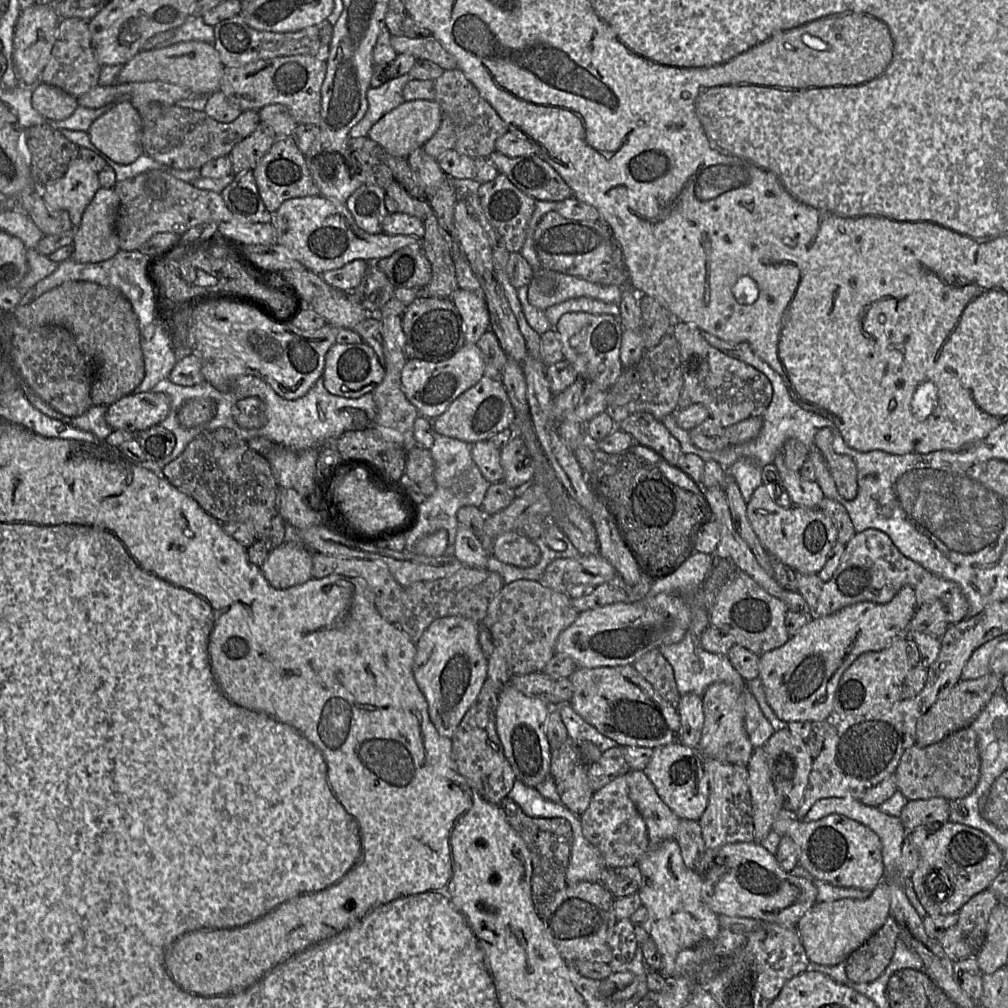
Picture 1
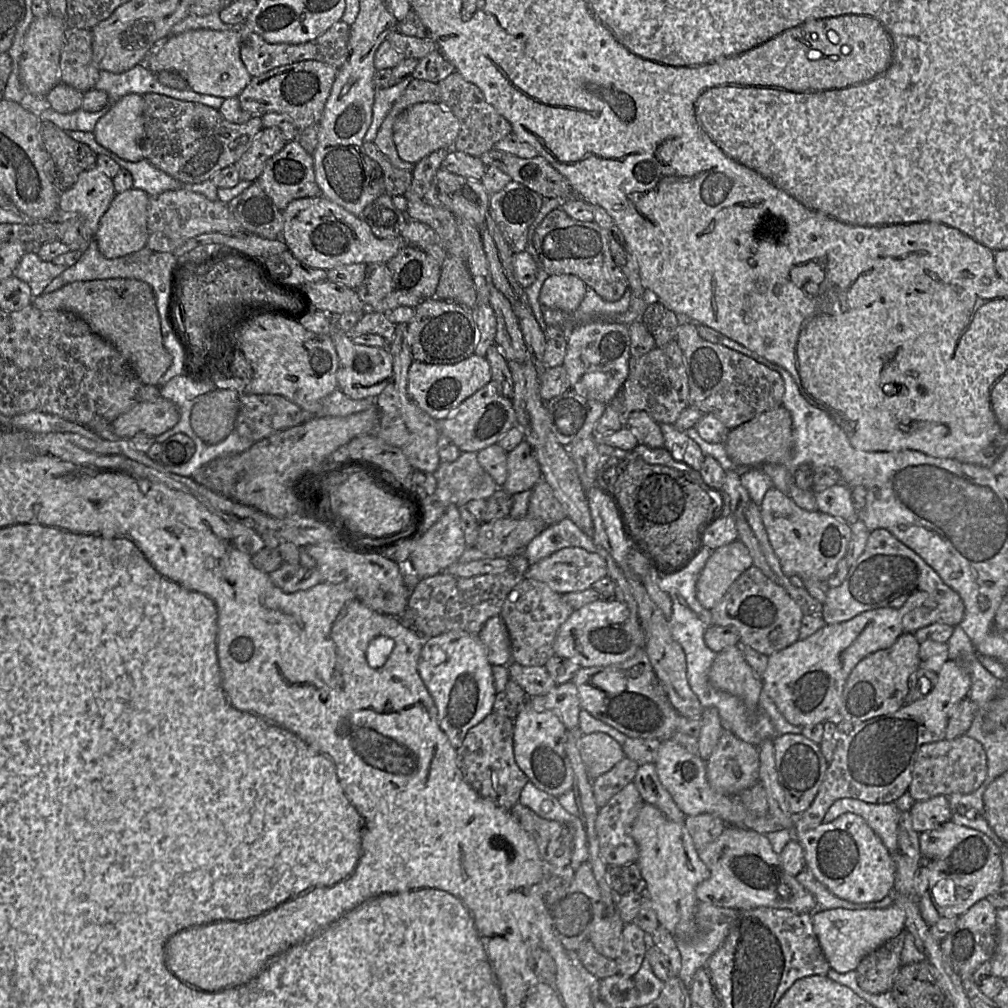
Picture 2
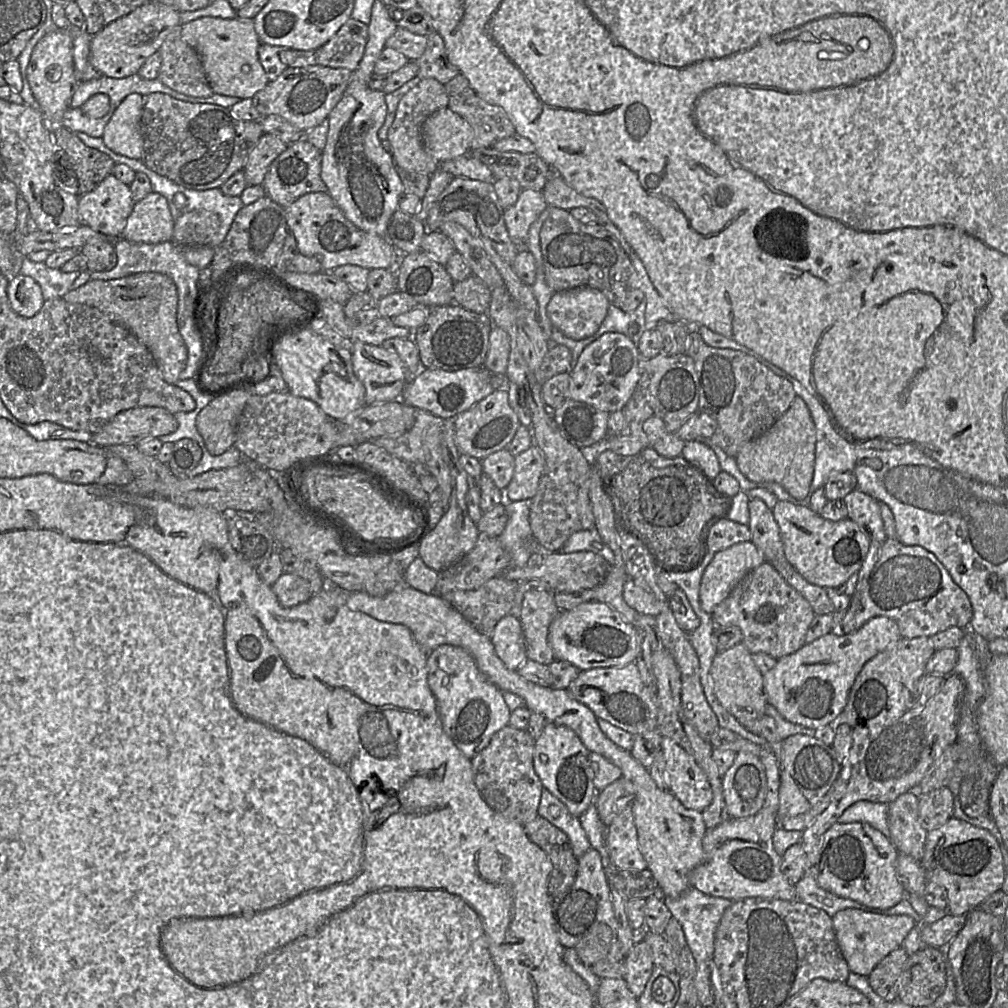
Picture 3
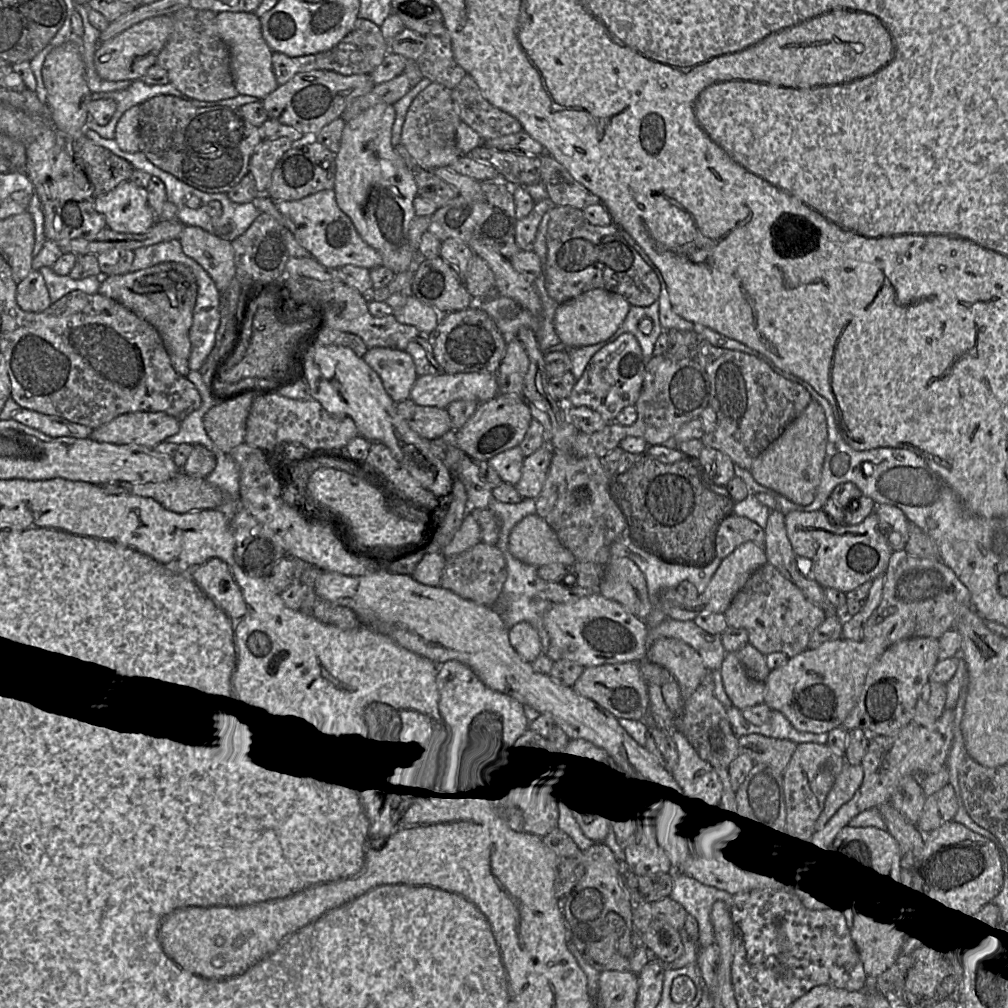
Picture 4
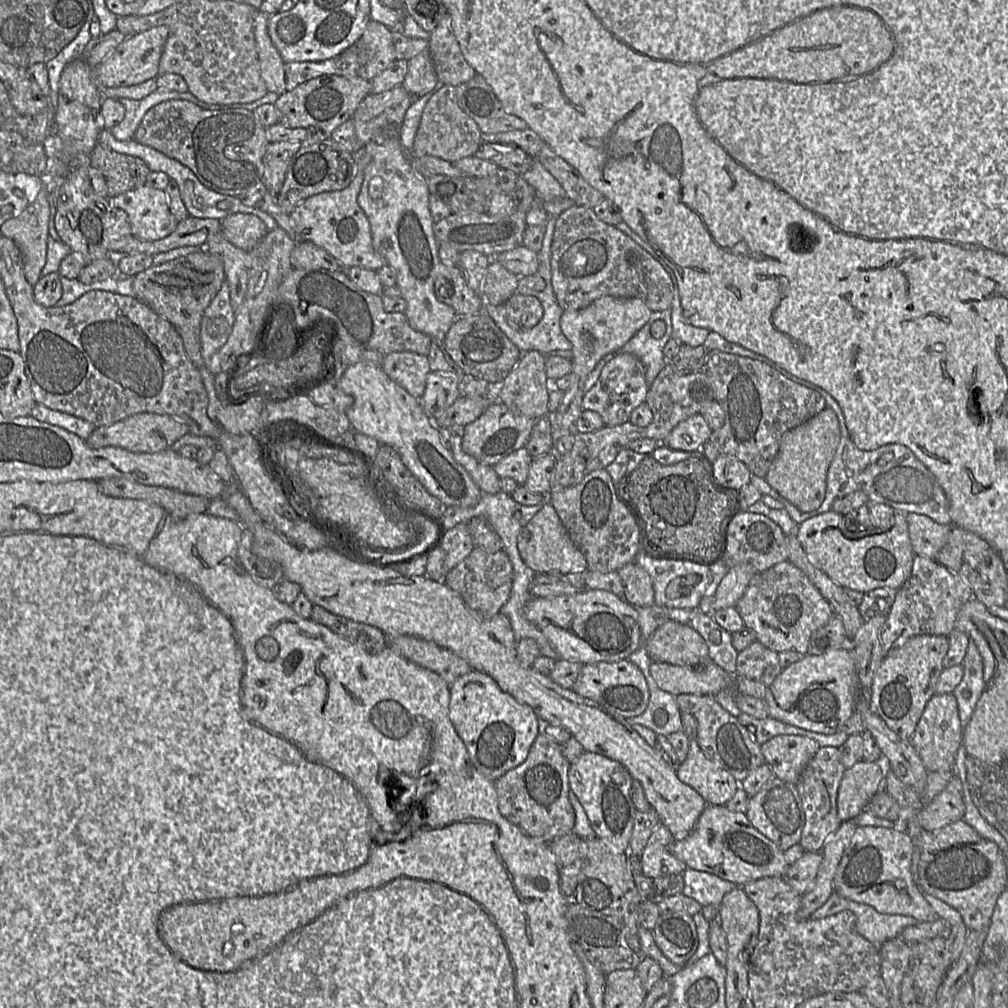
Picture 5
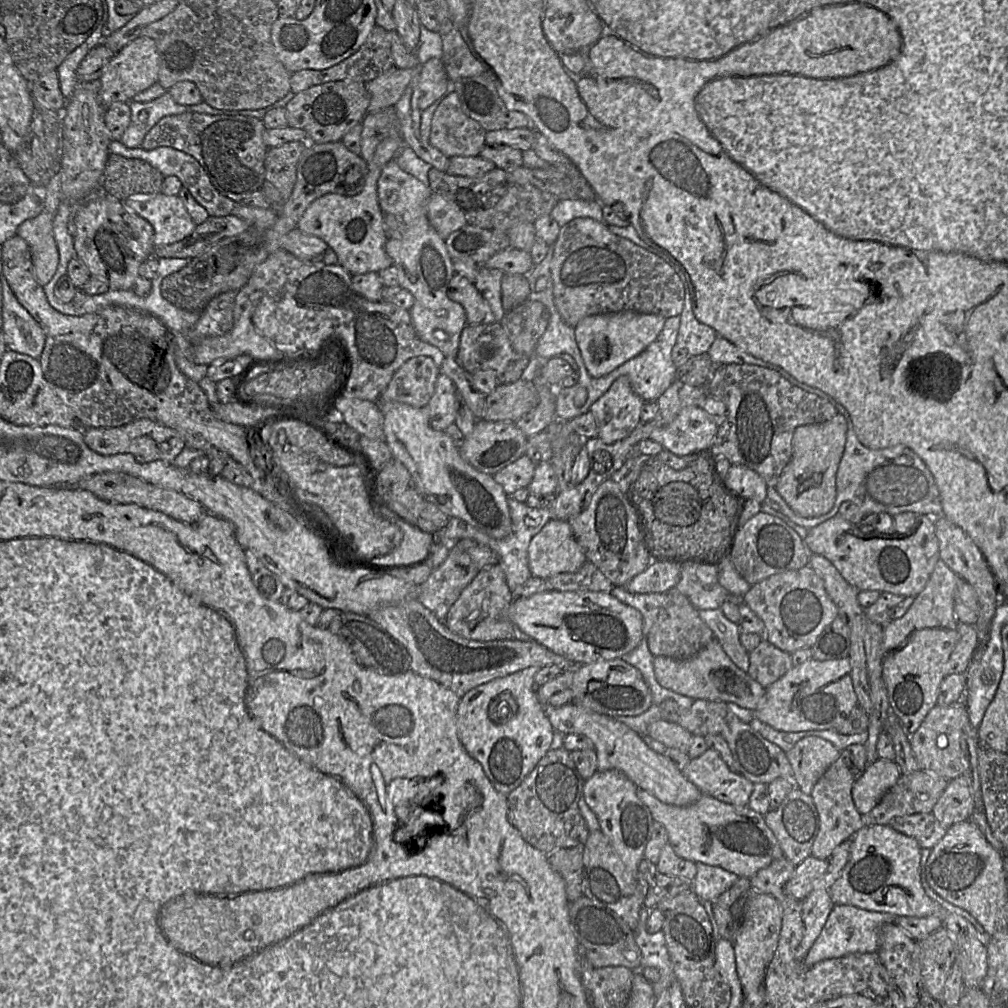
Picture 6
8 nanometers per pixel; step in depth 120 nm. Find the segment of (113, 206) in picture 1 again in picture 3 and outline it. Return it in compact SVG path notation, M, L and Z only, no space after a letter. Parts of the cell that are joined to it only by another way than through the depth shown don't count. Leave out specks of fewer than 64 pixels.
M152 191L134 204L121 238L133 243L157 244L171 241L173 228L167 200Z

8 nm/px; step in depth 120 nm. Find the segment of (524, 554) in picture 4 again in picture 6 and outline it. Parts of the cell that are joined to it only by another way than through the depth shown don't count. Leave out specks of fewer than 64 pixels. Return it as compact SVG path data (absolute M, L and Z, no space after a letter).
M556 519L549 520L532 538L527 557L531 575L540 579L576 572L587 562L569 522Z

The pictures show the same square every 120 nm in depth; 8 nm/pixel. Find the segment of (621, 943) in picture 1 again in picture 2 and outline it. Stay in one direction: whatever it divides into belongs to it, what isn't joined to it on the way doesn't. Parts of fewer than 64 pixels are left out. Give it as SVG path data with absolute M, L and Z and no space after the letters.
M627 923L622 931L623 947L617 962L618 973L634 977L645 959L649 947L649 935L635 923Z

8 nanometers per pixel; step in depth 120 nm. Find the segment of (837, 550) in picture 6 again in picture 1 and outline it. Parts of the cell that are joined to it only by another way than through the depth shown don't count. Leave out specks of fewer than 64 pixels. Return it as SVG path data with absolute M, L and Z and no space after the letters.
M764 485L756 488L747 502L747 517L769 554L797 573L818 575L825 565L827 555L838 541L833 521L820 508L795 505L783 508L775 503Z

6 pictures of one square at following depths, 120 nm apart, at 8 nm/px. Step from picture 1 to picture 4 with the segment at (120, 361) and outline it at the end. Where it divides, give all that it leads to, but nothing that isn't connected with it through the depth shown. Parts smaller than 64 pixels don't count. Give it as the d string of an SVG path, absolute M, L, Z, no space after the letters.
M163 262L126 274L104 276L98 293L119 302L155 327L174 370L185 377L190 373L190 328L197 298L197 282L189 267L177 262Z

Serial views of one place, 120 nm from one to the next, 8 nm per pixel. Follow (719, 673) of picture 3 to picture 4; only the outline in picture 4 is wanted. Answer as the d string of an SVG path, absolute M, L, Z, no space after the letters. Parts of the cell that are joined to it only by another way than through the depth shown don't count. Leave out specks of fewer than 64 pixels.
M727 652L719 670L725 692L732 706L743 710L762 704L766 685L751 678L737 658L736 652Z

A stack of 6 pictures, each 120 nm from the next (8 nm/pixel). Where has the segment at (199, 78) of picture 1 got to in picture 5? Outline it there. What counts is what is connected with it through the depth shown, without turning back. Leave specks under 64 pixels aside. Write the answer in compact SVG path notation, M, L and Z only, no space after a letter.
M260 11L254 25L260 72L268 92L281 95L286 88L285 62L268 34L268 16Z

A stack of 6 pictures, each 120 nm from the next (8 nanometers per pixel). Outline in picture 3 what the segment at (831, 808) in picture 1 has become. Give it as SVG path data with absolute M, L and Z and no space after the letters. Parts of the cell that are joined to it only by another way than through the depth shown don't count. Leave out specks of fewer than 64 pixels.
M858 801L843 812L837 823L865 822L890 837L888 808L889 805L885 803Z

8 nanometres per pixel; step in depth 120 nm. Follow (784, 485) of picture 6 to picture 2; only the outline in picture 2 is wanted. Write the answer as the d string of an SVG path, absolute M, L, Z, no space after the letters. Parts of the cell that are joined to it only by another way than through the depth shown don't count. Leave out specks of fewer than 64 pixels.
M780 406L731 429L726 440L726 450L735 465L756 468L766 463L785 464L791 457L793 443L791 414Z

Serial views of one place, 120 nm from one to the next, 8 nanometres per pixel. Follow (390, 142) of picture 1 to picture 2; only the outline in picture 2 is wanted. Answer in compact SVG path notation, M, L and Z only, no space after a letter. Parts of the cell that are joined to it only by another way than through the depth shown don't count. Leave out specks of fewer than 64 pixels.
M423 102L404 110L393 125L393 140L399 157L412 164L431 153L440 150L451 150L458 136L460 124L456 116L441 103Z

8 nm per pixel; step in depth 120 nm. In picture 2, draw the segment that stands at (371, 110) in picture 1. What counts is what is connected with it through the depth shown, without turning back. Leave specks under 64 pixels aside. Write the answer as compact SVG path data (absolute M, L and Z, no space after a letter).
M409 76L396 85L383 89L376 89L373 103L372 123L364 136L364 142L374 141L381 124L389 114L395 102L400 98L413 79L412 76Z

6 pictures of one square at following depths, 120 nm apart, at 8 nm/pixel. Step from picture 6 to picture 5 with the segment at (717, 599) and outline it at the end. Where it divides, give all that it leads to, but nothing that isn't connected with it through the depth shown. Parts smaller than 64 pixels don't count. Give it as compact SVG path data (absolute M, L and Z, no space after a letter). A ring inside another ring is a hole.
M644 551L637 553L635 563L650 576L654 591L654 604L662 607L698 609L701 599L707 596L705 596L705 592L700 596L692 590L703 581L705 582L705 588L709 588L716 577L716 574L708 573L705 565L670 558L654 558ZM695 575L699 579L698 583L695 583L697 580ZM679 577L682 577L681 583L685 582L683 587L690 588L690 594L688 596L682 595L678 598L668 598L666 596L668 584Z

